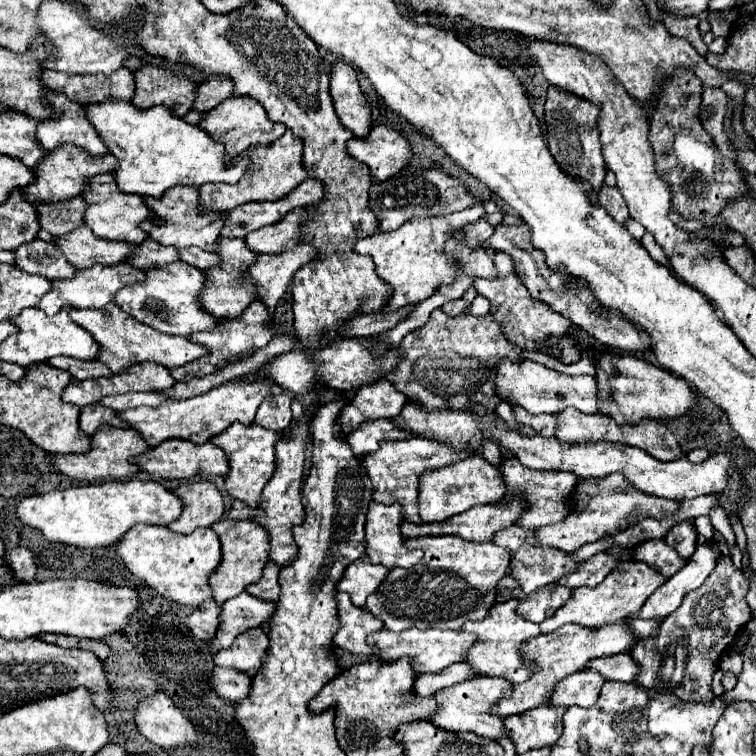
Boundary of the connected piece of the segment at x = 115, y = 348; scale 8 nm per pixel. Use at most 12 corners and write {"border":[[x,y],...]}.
{"border":[[116,304],[72,308],[116,374],[156,362],[178,368],[208,354],[184,336],[140,324]]}

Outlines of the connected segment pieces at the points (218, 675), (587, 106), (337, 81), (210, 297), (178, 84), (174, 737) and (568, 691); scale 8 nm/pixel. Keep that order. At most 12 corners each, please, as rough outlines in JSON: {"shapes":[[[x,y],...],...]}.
{"shapes":[[[216,668],[212,688],[232,702],[252,690],[252,678],[232,668]],[[548,88],[546,140],[574,178],[604,180],[600,106]],[[334,64],[330,96],[340,122],[364,138],[372,110],[348,64]],[[222,238],[204,308],[240,316],[258,298],[244,238]],[[148,64],[136,70],[132,104],[194,108],[192,78]],[[164,692],[138,706],[138,730],[156,746],[198,744],[196,728]],[[576,672],[556,686],[550,704],[588,708],[604,676]]]}

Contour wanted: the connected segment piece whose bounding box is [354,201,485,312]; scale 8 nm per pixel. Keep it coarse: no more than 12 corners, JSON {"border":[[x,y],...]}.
{"border":[[481,201],[360,238],[392,288],[394,312],[456,280],[444,242],[478,220]]}

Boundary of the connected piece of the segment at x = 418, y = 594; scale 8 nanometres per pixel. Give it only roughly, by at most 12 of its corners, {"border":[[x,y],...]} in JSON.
{"border":[[408,538],[366,610],[394,632],[486,618],[510,550]]}

